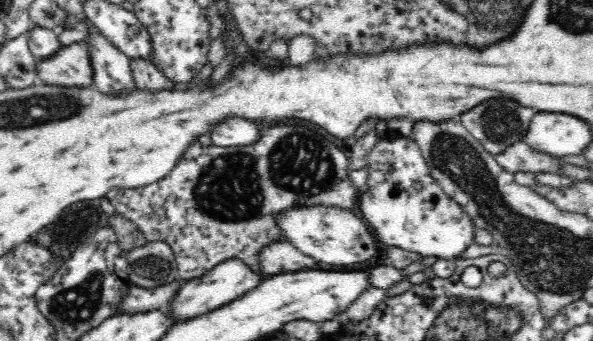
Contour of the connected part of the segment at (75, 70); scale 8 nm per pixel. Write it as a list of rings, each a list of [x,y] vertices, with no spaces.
[[[87,41],[62,46],[54,55],[37,59],[35,68],[43,84],[56,87],[92,87],[94,76]]]

